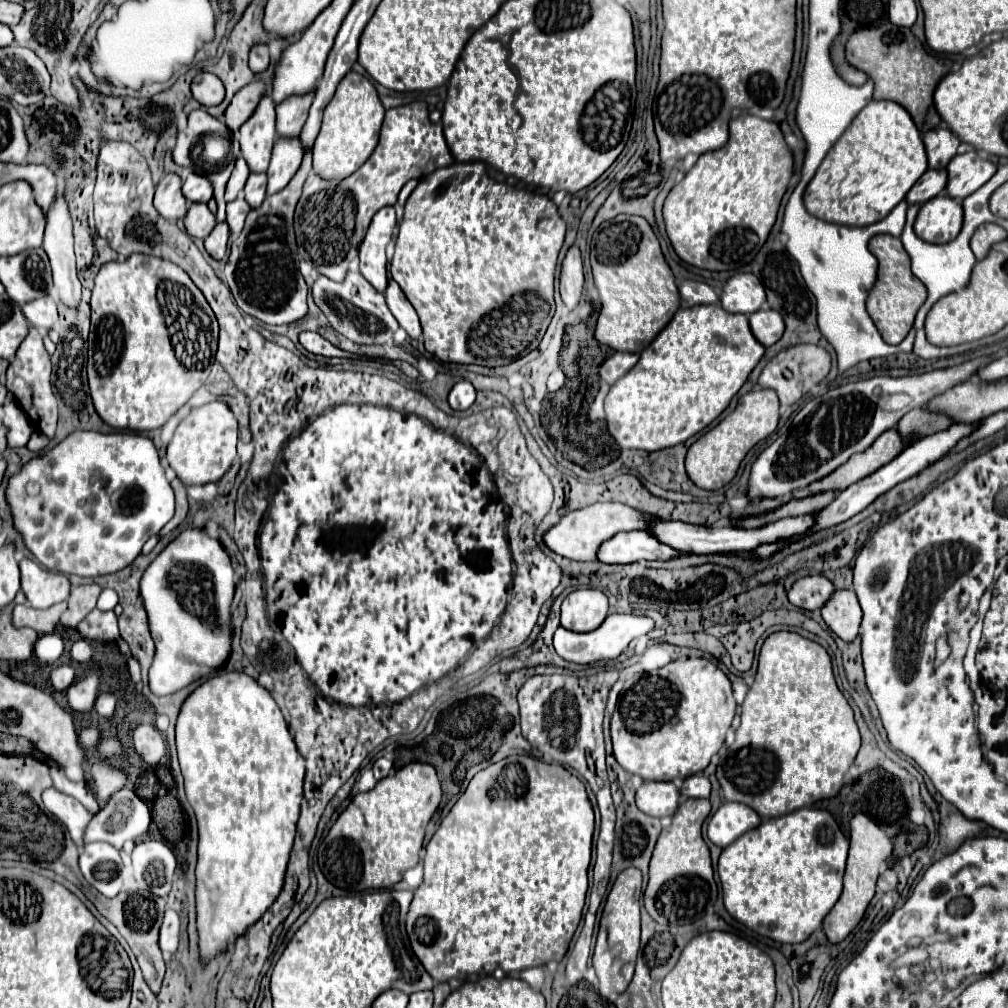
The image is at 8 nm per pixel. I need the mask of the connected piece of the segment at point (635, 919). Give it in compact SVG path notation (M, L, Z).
M623 870L607 896L593 954L593 966L599 976L599 994L603 998L613 992L625 992L633 978L641 943L641 882L641 870Z

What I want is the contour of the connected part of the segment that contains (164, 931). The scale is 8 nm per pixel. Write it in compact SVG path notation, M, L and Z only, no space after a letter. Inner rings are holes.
M171 908L165 910L161 928L159 928L159 948L165 956L165 960L171 958L171 954L179 946L179 914Z

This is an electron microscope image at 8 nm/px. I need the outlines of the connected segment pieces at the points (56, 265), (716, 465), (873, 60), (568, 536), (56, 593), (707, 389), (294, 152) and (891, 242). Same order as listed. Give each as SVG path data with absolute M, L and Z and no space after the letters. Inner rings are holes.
M59 190L55 204L47 214L43 248L51 262L53 284L57 288L59 300L69 308L79 308L81 282L75 270L73 228L71 228L71 216L69 216L67 204L63 200L63 190Z
M753 390L747 392L745 396L739 398L737 408L725 416L715 428L711 428L705 436L701 436L697 442L691 444L687 458L685 458L685 468L689 478L703 490L719 490L721 486L729 484L745 454L763 438L775 432L779 422L779 402L777 394L773 390Z
M883 24L879 28L857 30L847 42L847 62L863 70L875 82L875 94L873 94L875 100L893 100L901 104L911 114L919 132L925 134L927 130L939 126L941 116L933 106L933 92L939 80L951 70L951 66L945 58L929 54L909 28ZM927 96L929 96L929 112L927 112Z
M597 502L579 510L573 510L569 514L565 514L555 526L551 526L545 534L543 534L543 544L553 550L559 556L571 558L571 560L597 560L597 548L601 546L601 542L609 540L613 534L623 532L623 530L647 530L649 522L655 516L651 514L643 514L639 510L633 510L625 504L613 504L613 502Z
M23 558L19 562L19 568L21 568L21 590L25 592L29 606L49 608L51 604L69 598L71 582L65 574L45 570L29 558Z
M719 304L679 310L673 320L661 330L661 334L641 352L637 366L611 386L605 398L609 434L621 448L647 452L685 442L687 438L705 430L729 406L731 398L745 384L763 354L765 346L761 346L753 336L745 314L729 314Z
M277 138L271 150L271 164L267 170L267 194L283 190L301 166L303 146L299 138Z
M887 234L873 236L869 242L869 250L879 260L879 276L877 276L873 290L869 292L869 298L867 298L867 312L869 312L871 320L875 322L881 338L887 344L899 344L909 334L915 314L927 298L927 288L921 280L917 280L913 276L909 254L905 252L899 238L887 236Z

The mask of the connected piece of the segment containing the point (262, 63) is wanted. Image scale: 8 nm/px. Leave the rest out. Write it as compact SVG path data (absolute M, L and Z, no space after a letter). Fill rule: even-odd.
M255 44L249 52L249 68L253 72L263 72L269 66L269 48L267 44Z

